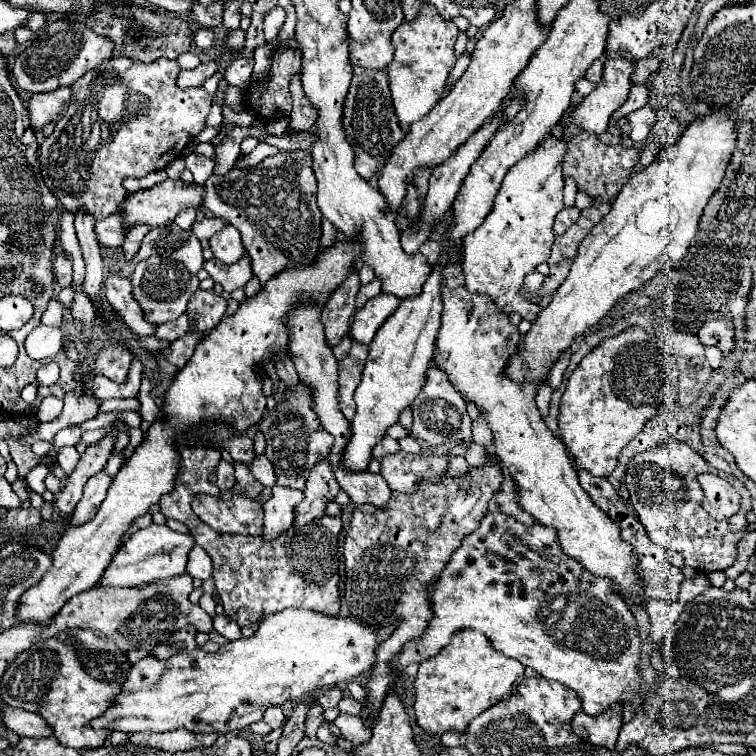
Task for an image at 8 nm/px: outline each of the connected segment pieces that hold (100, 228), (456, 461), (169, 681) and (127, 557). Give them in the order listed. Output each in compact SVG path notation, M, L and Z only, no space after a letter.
M112 214L112 216L96 222L96 238L102 246L120 248L126 240L126 234L128 234L128 230L124 228L122 214Z
M450 456L448 458L448 468L446 468L446 476L464 476L468 472L468 464L464 460L464 456Z
M286 608L276 614L262 618L258 630L250 638L228 640L218 652L206 652L196 646L192 652L180 652L168 660L160 660L152 654L138 660L126 672L126 680L116 694L110 708L90 722L94 730L118 730L118 732L172 732L176 728L186 728L196 734L226 734L246 728L258 722L268 706L284 704L286 700L302 698L314 694L324 686L342 686L356 676L370 672L374 664L374 646L384 640L384 628L372 630L362 626L354 618L324 616L314 610Z
M152 524L144 530L136 530L130 534L130 538L122 544L122 548L114 554L112 564L104 570L102 578L98 580L96 588L102 586L112 586L112 588L130 588L130 586L142 586L142 584L152 584L154 580L160 578L170 578L178 576L186 568L188 552L194 546L192 536L180 534L170 530L168 526L158 526Z

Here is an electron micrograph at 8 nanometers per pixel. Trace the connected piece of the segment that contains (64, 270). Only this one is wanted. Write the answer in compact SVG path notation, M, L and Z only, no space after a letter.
M60 252L54 260L54 276L60 288L68 288L72 282L72 258L66 252Z

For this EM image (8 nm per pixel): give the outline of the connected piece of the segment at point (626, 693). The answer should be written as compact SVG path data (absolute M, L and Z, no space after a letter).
M488 512L484 516L484 520L480 522L480 528L476 532L472 532L470 536L464 538L462 546L452 554L450 562L446 564L444 572L440 574L438 582L434 584L434 590L432 590L432 610L434 610L434 618L430 620L426 632L422 634L422 640L414 640L410 644L404 646L402 654L394 660L396 668L404 670L406 666L410 664L420 664L422 660L426 660L428 656L434 656L440 652L440 648L444 648L448 642L450 642L450 636L458 630L464 630L464 628L474 628L474 630L480 630L484 632L492 646L510 656L510 658L516 658L520 660L524 666L530 666L534 668L540 676L544 678L552 678L572 690L578 692L578 696L582 698L582 710L588 714L588 716L600 716L604 714L612 704L628 704L634 708L634 712L640 712L642 708L642 702L644 702L644 692L642 692L642 676L640 676L640 644L642 644L642 638L640 638L640 628L636 624L636 616L632 614L630 610L630 604L626 600L620 598L618 592L612 590L612 580L608 578L600 578L600 576L592 576L592 572L584 572L584 568L580 568L580 562L578 560L572 560L570 556L564 556L562 548L560 548L560 542L556 540L556 530L554 528L544 528L544 524L532 524L532 526L524 526L522 522L518 522L516 518L508 516L508 514L502 514L502 512Z

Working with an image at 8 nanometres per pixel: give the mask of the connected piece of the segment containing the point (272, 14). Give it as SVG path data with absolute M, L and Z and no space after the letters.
M280 6L272 8L272 10L266 14L266 40L274 40L274 38L278 36L284 20L286 20L286 12L284 12L284 8L280 8Z

